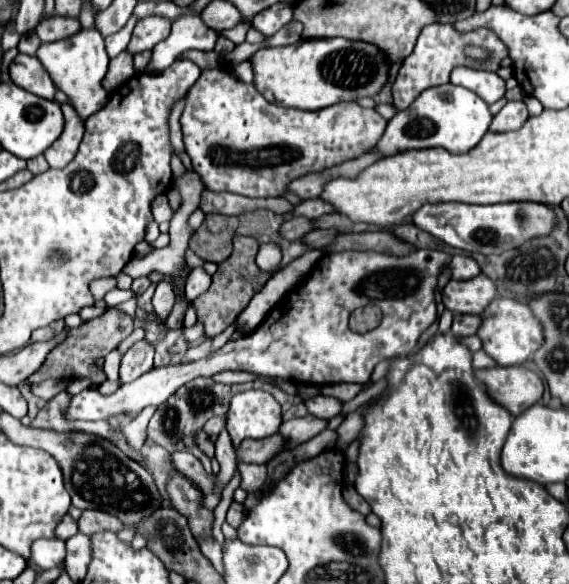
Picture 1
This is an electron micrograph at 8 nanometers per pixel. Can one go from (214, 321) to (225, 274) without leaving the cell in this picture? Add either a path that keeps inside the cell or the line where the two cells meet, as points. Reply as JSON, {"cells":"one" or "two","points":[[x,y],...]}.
{"cells":"one","points":[[219,298]]}

